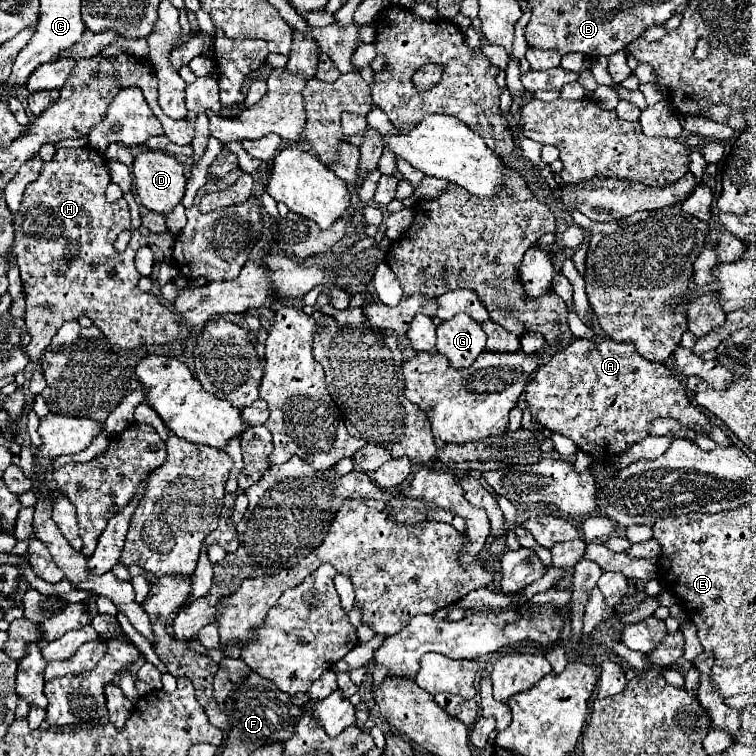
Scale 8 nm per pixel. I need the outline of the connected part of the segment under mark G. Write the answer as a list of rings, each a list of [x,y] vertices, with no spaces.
[[[455,315],[437,327],[437,351],[449,359],[453,367],[469,367],[485,349],[485,333],[477,321],[469,315]]]

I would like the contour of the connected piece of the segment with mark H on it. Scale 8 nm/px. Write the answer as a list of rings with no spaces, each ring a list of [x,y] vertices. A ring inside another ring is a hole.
[[[93,147],[79,149],[57,149],[55,157],[43,165],[39,177],[27,185],[21,207],[13,219],[15,225],[15,255],[21,269],[21,281],[27,301],[25,323],[31,333],[31,343],[27,353],[31,361],[41,361],[45,347],[51,337],[59,331],[65,321],[77,321],[79,317],[89,317],[97,325],[109,343],[123,349],[133,349],[141,345],[165,345],[183,341],[189,337],[185,325],[179,321],[177,313],[171,311],[157,295],[151,291],[141,291],[137,287],[139,273],[135,269],[135,253],[139,247],[149,243],[149,237],[135,231],[125,251],[115,249],[117,235],[129,229],[129,207],[125,199],[107,203],[105,189],[111,183],[107,159],[101,151]]]

